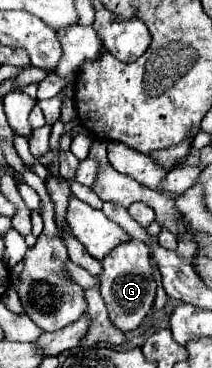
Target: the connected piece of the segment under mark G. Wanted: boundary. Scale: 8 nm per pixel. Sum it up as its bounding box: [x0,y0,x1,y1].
[101,241,155,331]

